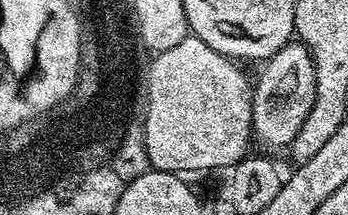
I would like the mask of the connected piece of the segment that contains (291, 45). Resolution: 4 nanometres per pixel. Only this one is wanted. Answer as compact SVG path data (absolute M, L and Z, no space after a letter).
M290 41L278 53L273 54L269 60L266 60L262 67L264 67L263 71L258 81L256 79L253 85L252 127L254 138L269 147L286 148L298 135L301 125L305 123L309 111L313 108L316 81L313 59L304 43Z

